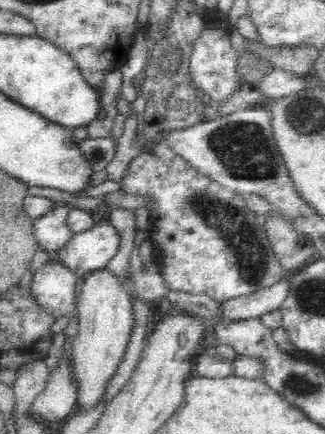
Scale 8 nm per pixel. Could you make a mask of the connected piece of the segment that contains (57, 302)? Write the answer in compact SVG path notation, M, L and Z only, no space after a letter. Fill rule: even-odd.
M47 260L33 274L33 280L30 286L33 287L33 294L36 299L43 305L46 310L51 312L51 315L57 319L65 316L71 318L71 328L77 321L76 311L78 304L79 278L73 270L66 267L62 261Z

